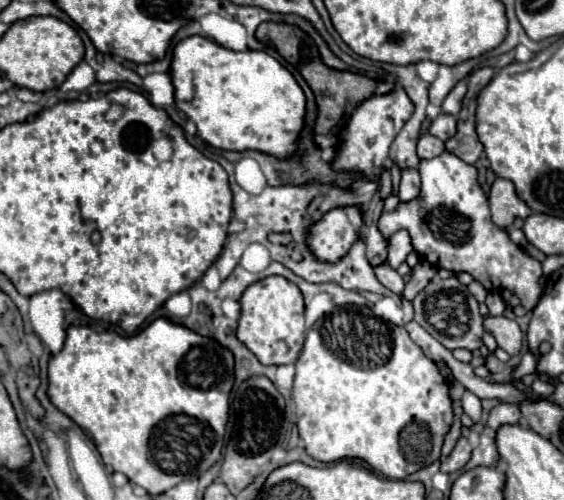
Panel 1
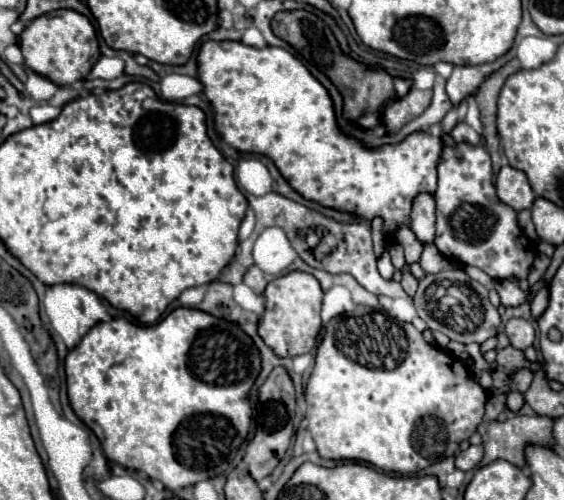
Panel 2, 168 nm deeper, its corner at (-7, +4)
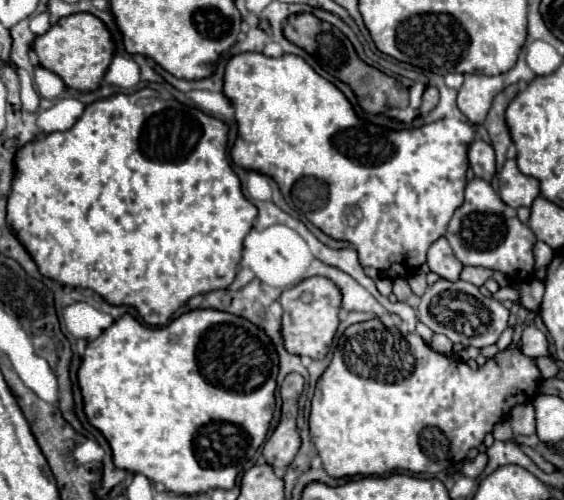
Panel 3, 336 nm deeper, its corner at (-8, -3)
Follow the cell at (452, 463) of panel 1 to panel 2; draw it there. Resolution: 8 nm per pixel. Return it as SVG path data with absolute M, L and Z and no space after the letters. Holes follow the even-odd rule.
M471 445L469 449L455 455L455 467L461 469L461 471L469 471L469 469L477 467L481 457L483 457L483 447L481 445Z

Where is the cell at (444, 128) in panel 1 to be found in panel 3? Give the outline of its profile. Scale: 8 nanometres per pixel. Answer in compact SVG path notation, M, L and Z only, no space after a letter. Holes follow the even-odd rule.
M476 138L468 146L468 160L478 178L488 180L488 182L492 180L492 176L496 172L496 164L494 164L494 150L488 142L484 142L482 138Z

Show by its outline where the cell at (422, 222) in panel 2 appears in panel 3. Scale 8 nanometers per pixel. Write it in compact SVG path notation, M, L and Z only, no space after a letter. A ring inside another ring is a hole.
M440 236L428 250L428 266L432 272L440 274L446 280L458 280L458 274L462 270L462 264L454 258L448 242L444 236Z

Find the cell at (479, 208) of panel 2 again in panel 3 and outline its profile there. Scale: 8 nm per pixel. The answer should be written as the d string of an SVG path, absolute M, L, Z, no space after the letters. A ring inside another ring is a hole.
M482 178L468 180L464 194L464 204L454 212L446 230L446 240L454 250L454 256L464 266L482 266L502 272L504 276L510 276L510 280L522 280L524 276L530 276L534 272L532 246L536 236L526 224L518 220L516 210L508 204L504 204L502 210L500 196L492 190L490 182Z

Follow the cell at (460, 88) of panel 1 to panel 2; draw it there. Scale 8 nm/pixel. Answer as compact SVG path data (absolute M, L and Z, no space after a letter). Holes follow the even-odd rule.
M205 41L199 57L199 81L205 87L205 95L215 109L215 127L223 135L223 141L241 153L259 153L273 159L279 173L285 177L291 189L303 199L315 201L323 207L355 213L365 221L373 217L383 219L383 235L391 237L401 225L411 225L411 207L417 195L437 191L437 165L445 149L443 137L453 131L457 123L465 119L467 101L451 109L439 123L437 133L415 131L403 141L381 147L365 147L359 139L341 131L335 117L333 99L327 89L311 75L311 71L289 51L281 47L255 49L239 41Z

